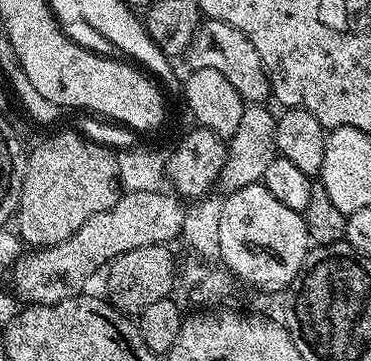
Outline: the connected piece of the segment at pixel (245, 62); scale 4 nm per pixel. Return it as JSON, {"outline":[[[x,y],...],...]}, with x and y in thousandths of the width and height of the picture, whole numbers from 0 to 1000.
{"outline":[[[590,53],[547,55],[504,130],[501,158],[507,158],[507,186],[515,194],[566,188],[601,202],[604,213],[647,258],[655,283],[666,288],[701,291],[720,283],[730,266],[728,219],[714,202],[714,186],[701,169],[690,130],[679,125],[679,114],[668,111],[668,102],[658,100],[658,91],[609,61],[593,61]]]}

